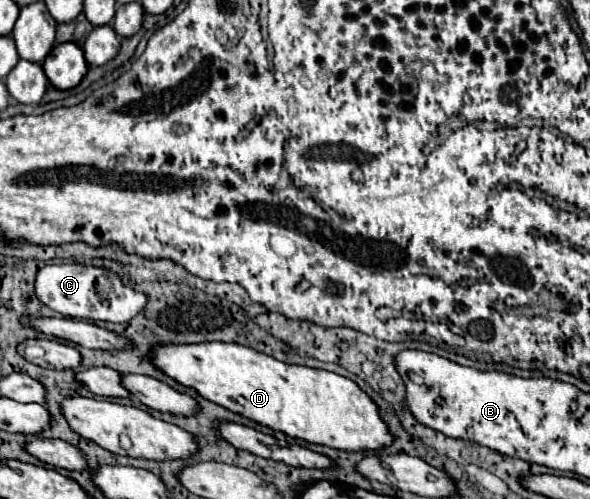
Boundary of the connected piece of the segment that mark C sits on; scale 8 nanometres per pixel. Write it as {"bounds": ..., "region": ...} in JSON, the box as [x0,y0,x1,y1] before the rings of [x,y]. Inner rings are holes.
{"bounds":[36,263,148,323],"region":[[[62,263],[46,265],[36,275],[36,295],[50,309],[72,319],[92,319],[92,321],[110,321],[126,323],[138,315],[146,303],[148,295],[124,285],[120,275],[104,267],[82,265],[82,263]]]}

